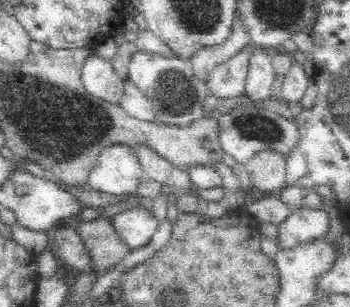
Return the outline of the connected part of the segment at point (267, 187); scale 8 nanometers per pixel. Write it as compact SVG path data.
M261 150L245 162L252 186L267 195L277 195L288 189L286 184L287 155Z

